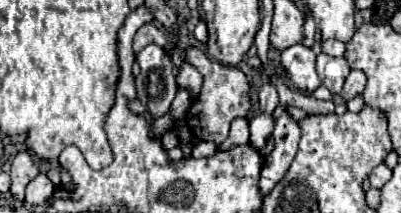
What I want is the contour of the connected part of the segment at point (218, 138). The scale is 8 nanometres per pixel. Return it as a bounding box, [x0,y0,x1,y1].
[186,49,250,143]

